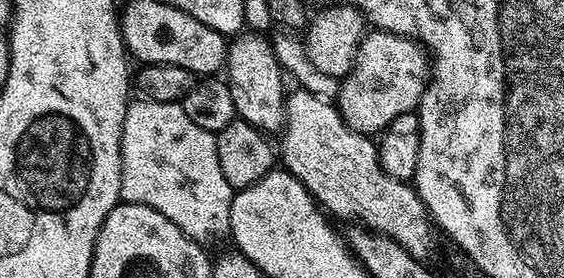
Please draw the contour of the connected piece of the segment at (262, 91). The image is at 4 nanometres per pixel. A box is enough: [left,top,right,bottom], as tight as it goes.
[225,31,287,135]

